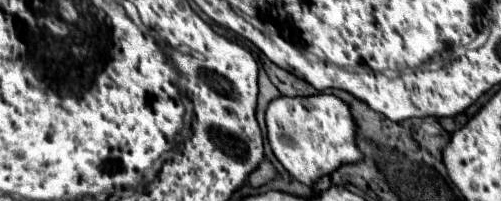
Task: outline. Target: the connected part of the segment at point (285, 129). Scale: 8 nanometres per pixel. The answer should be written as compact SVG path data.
M335 95L277 97L265 111L265 123L275 157L291 177L305 185L311 185L317 177L335 171L343 163L361 159L361 151L355 147L355 127L349 107Z

